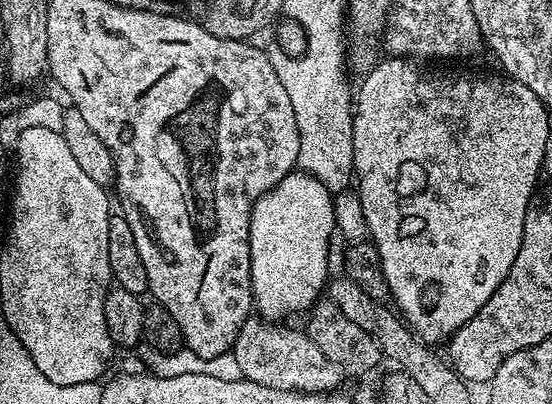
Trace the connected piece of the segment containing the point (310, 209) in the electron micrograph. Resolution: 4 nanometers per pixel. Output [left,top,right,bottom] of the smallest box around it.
[250,169,335,321]

